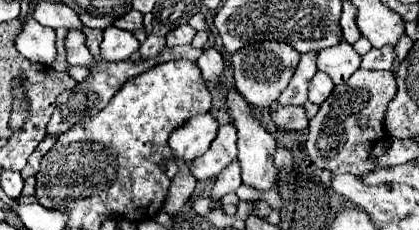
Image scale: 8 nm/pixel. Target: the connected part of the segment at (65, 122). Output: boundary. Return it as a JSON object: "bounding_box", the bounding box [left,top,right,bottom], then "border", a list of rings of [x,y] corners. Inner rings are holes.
{"bounding_box":[47,26,203,134],"border":[[[83,26],[81,32],[87,36],[87,42],[85,42],[85,44],[87,44],[87,48],[89,48],[89,52],[91,52],[95,64],[89,66],[89,76],[87,76],[83,82],[79,82],[75,88],[65,90],[63,94],[59,94],[59,98],[57,98],[57,102],[55,102],[55,112],[53,112],[51,122],[49,122],[49,126],[47,126],[47,132],[49,132],[49,134],[63,134],[63,132],[67,132],[71,126],[75,126],[81,118],[95,116],[99,110],[103,110],[103,108],[107,106],[107,102],[115,96],[115,92],[117,92],[127,80],[131,80],[133,76],[137,76],[137,74],[149,70],[151,66],[161,64],[161,62],[165,62],[165,60],[175,60],[175,58],[187,58],[187,60],[191,60],[191,62],[197,62],[199,56],[203,54],[201,48],[193,48],[191,44],[187,44],[187,46],[165,48],[159,56],[155,56],[155,60],[149,58],[149,60],[139,60],[139,62],[131,62],[131,60],[107,62],[107,60],[103,60],[101,54],[99,54],[99,44],[101,44],[101,40],[103,40],[103,30],[101,30],[101,28],[87,28],[87,26]]]}

